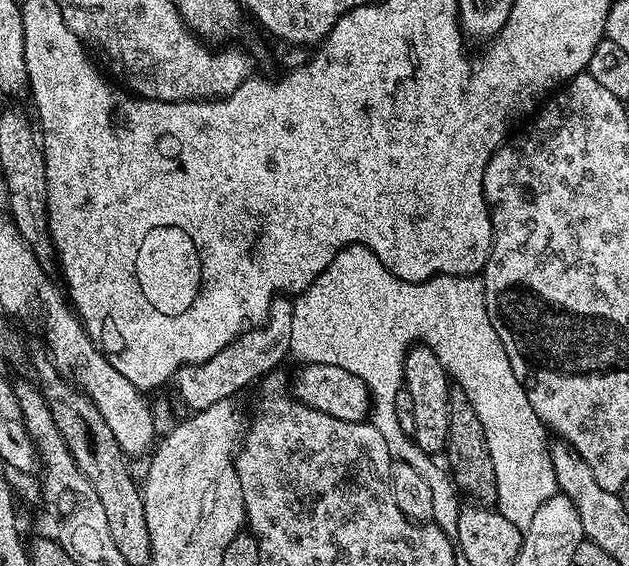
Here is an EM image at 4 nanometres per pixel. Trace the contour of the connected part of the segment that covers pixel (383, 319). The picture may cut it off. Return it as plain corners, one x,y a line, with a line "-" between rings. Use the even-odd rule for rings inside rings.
349,244
336,254
333,262
325,266
323,273
304,292
294,297
290,355
297,356
303,364
341,366
341,370
357,374
357,378
361,378
361,382
365,382
371,391
374,400
373,423
377,430
381,430
381,438
385,438
385,446
389,446
392,461
414,465
420,463
419,447
408,433
402,430
391,432
391,428
393,429
393,402
405,388
403,363
407,349
416,342
431,348
433,354
441,358
441,366
445,366
447,375
463,388
470,402
473,402
473,407
481,418
489,455
493,460
497,510
509,518
513,526
521,530
527,529
529,522
533,522
533,514
537,514
538,508
557,492
549,439
547,440
549,432
533,410
522,380
513,374
509,354
505,354
505,346
497,330
493,330
483,293
483,281
478,275
435,276
431,280
422,280
420,284
405,282
392,274
373,250
363,244

